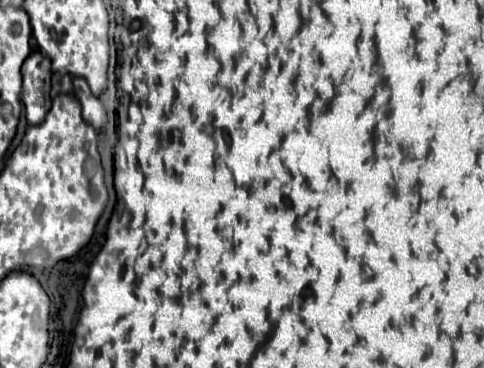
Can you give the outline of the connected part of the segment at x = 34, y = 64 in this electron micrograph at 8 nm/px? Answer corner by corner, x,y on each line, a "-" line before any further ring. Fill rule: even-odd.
32,53
24,67
24,85
22,85
22,103
24,103
24,113
30,125
40,125
44,121
48,109
50,109
50,61
42,53

